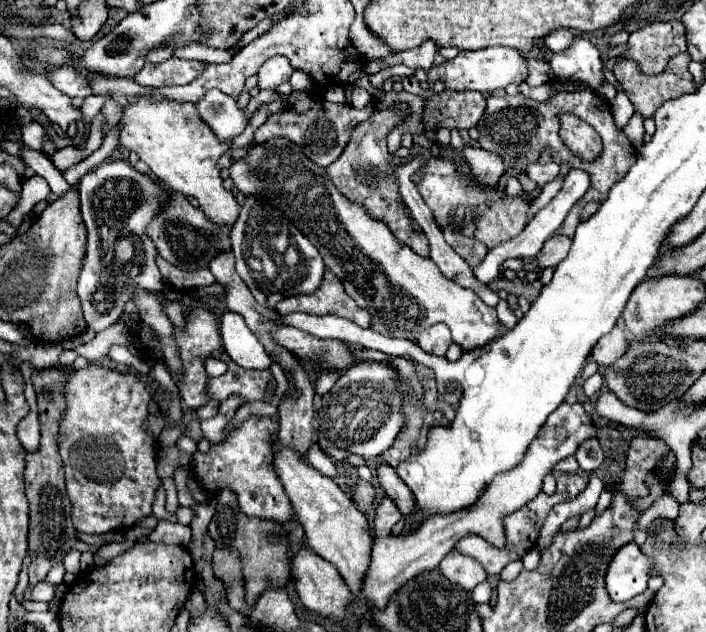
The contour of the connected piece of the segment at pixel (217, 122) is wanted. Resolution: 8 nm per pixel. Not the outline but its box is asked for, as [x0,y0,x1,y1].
[196,92,248,140]

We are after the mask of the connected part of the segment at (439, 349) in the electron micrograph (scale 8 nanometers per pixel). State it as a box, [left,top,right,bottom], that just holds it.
[420,324,452,356]

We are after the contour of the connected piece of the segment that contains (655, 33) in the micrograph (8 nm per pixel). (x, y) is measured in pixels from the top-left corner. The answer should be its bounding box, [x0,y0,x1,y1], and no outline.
[620,22,686,74]

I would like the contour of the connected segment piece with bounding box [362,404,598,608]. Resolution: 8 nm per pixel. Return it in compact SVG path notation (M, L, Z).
M560 404L552 416L542 424L536 440L528 446L524 458L520 464L510 468L508 472L500 472L484 490L484 496L472 504L472 508L464 508L460 512L444 514L444 516L430 516L424 520L418 532L410 536L392 536L392 526L402 518L400 510L396 508L394 500L384 496L382 502L376 508L374 516L374 550L372 550L372 562L368 568L368 574L362 584L362 594L368 602L372 602L376 608L384 608L390 596L404 586L410 578L424 570L438 568L440 560L448 554L448 550L454 548L454 544L470 534L476 534L490 542L496 548L504 548L504 524L502 520L534 500L542 490L542 480L546 474L554 470L554 466L560 460L566 460L576 454L580 444L584 444L590 438L598 438L598 432L594 428L594 420L584 412L580 404Z

